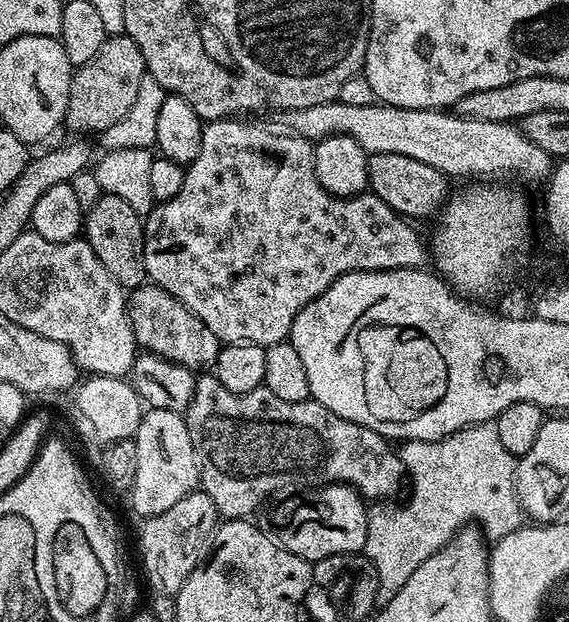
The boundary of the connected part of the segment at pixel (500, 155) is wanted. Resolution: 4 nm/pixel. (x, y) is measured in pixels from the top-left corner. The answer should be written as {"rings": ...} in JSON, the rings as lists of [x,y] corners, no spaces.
{"rings":[[[339,100],[320,102],[320,106],[304,106],[285,113],[285,127],[293,135],[302,136],[305,140],[317,142],[329,136],[351,136],[360,142],[368,154],[404,154],[404,158],[416,158],[447,177],[453,176],[519,176],[522,180],[534,184],[537,180],[545,181],[552,172],[552,157],[530,141],[521,127],[513,123],[480,122],[470,116],[460,116],[450,110],[437,108],[401,108],[375,102],[368,106],[347,106]]]}

